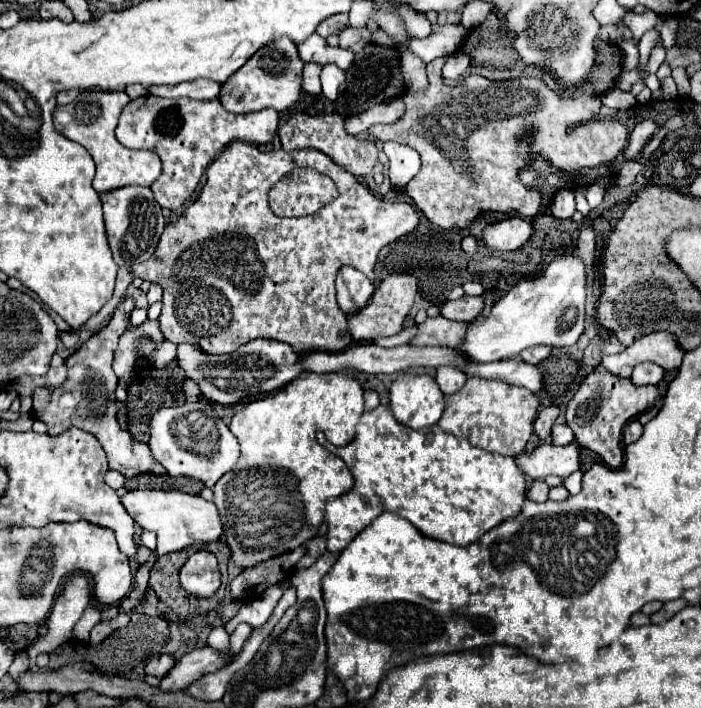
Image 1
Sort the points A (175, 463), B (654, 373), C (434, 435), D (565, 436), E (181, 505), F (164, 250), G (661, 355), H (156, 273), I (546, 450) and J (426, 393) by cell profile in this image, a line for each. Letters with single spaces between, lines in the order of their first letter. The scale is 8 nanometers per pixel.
A
B
C
D
E
F H
G
I
J

